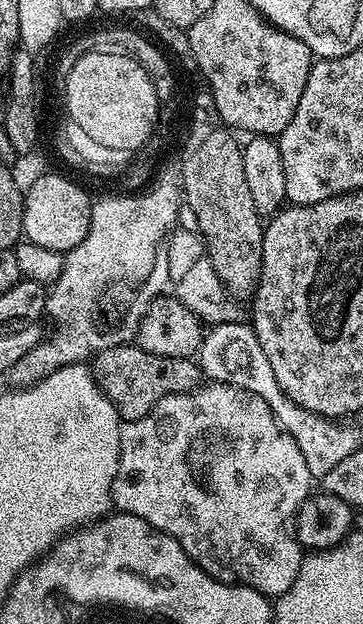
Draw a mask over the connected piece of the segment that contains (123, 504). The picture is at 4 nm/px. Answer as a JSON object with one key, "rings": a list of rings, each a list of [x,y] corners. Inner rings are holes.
{"rings":[[[203,383],[190,393],[180,395],[168,395],[144,415],[144,419],[135,421],[123,421],[120,431],[120,459],[118,460],[118,474],[114,476],[114,482],[110,488],[110,500],[115,510],[131,513],[144,523],[148,523],[153,529],[161,533],[172,535],[184,547],[184,551],[197,565],[203,569],[208,576],[223,581],[225,585],[247,585],[256,591],[260,591],[266,597],[277,599],[283,593],[287,593],[296,583],[296,575],[302,566],[304,550],[294,535],[292,522],[298,516],[298,508],[304,503],[304,499],[312,492],[312,478],[308,466],[301,455],[300,448],[292,435],[285,432],[279,425],[274,413],[270,410],[271,402],[265,401],[260,395],[252,394],[250,391],[241,390],[240,387],[222,385],[215,383]],[[190,447],[194,447],[194,469],[188,465],[192,459],[186,457],[186,449],[190,453]]]}

